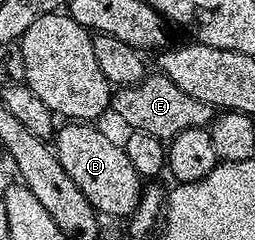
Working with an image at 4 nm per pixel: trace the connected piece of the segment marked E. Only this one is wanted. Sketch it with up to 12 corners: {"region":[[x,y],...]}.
{"region":[[160,72],[112,95],[129,130],[172,140],[214,107]]}

